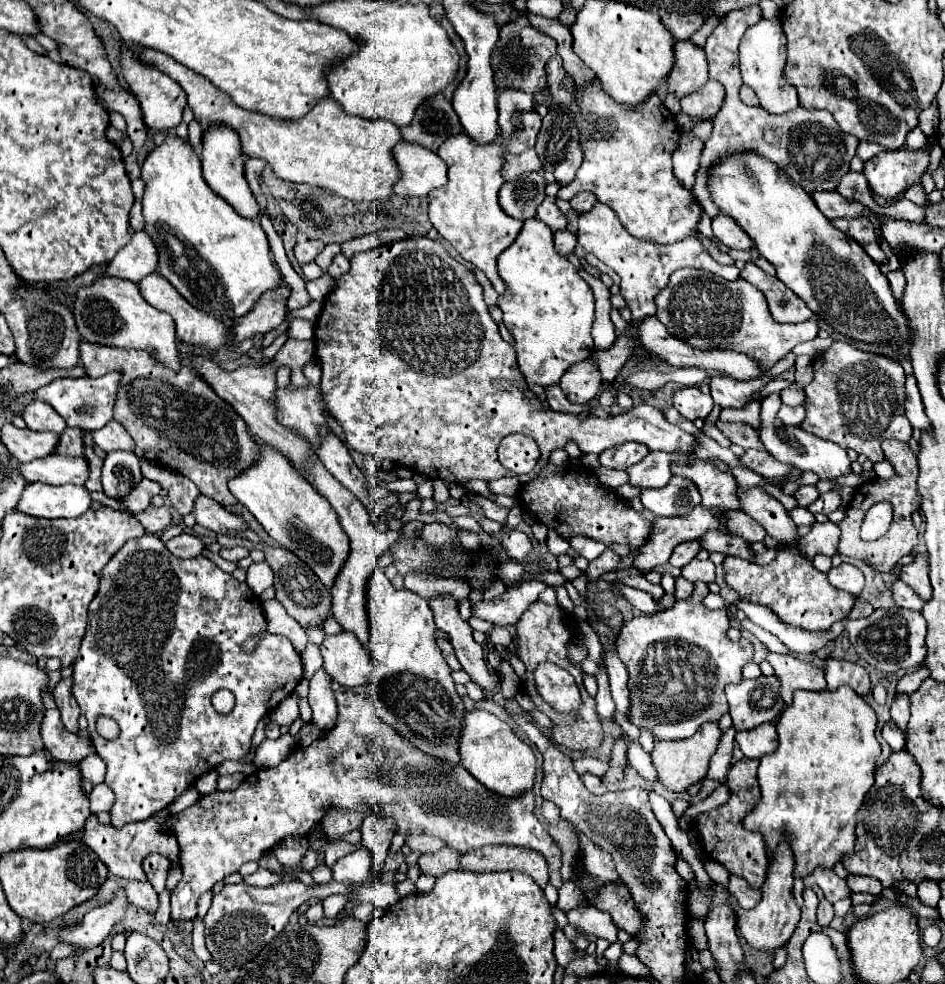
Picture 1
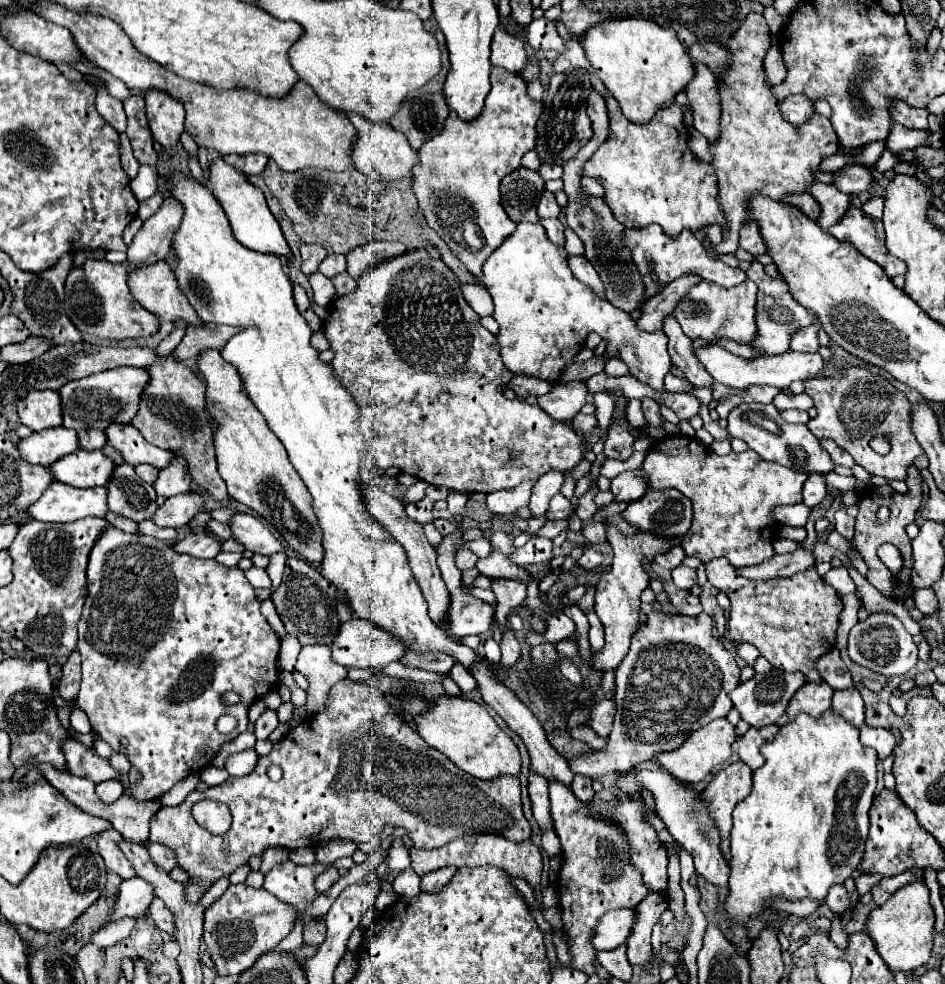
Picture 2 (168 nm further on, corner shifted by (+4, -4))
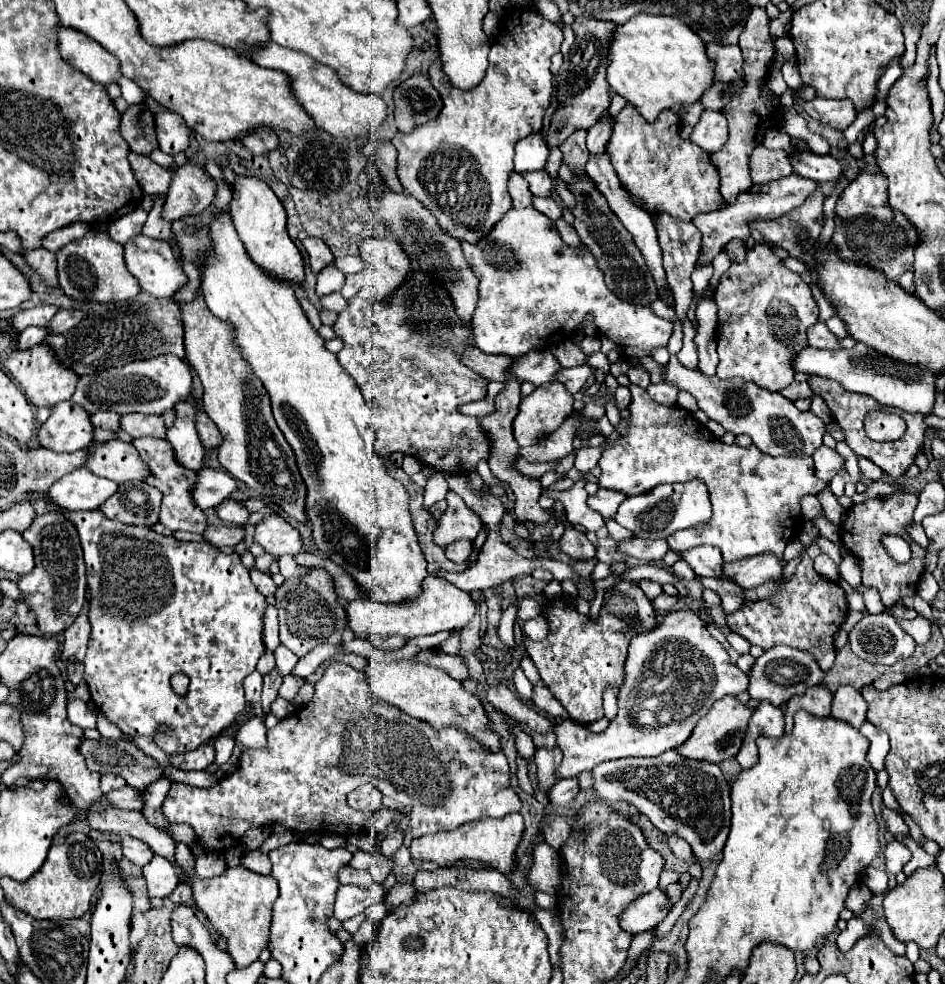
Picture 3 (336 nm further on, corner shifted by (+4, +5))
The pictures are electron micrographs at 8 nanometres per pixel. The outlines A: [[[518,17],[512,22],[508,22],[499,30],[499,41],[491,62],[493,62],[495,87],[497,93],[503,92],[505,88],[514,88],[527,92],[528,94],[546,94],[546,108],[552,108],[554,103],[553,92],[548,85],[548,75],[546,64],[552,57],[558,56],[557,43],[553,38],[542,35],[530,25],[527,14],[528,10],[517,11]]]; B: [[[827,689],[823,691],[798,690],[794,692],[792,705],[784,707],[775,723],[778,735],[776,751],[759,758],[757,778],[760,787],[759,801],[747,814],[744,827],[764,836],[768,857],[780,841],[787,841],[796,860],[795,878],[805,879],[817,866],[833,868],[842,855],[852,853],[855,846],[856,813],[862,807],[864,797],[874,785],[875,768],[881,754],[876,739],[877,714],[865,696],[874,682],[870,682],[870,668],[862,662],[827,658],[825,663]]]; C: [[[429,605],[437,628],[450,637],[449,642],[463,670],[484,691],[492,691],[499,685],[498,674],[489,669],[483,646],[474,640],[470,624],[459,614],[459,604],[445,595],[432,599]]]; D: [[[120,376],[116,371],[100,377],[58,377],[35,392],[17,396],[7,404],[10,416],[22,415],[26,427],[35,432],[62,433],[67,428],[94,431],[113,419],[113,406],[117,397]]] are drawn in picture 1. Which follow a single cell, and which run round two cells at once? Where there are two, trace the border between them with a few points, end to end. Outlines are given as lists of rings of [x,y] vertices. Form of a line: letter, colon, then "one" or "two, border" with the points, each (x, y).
A: one
B: two, border (826, 689), (836, 689), (845, 683), (864, 697)
C: one
D: two, border (21, 414), (32, 402), (40, 400), (47, 403), (63, 419), (67, 426)

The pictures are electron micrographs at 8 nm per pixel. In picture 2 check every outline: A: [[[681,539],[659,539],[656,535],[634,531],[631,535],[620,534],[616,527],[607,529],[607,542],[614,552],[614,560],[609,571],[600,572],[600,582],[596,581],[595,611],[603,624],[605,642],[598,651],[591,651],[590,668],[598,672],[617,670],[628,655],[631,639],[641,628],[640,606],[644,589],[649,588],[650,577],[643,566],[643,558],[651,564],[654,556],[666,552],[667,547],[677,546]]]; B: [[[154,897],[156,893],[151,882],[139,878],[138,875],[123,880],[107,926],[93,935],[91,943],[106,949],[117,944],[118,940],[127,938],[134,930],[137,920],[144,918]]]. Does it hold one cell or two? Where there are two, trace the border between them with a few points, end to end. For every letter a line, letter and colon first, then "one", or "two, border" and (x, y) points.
A: one
B: two, border (139, 917), (126, 916), (114, 921), (108, 921)

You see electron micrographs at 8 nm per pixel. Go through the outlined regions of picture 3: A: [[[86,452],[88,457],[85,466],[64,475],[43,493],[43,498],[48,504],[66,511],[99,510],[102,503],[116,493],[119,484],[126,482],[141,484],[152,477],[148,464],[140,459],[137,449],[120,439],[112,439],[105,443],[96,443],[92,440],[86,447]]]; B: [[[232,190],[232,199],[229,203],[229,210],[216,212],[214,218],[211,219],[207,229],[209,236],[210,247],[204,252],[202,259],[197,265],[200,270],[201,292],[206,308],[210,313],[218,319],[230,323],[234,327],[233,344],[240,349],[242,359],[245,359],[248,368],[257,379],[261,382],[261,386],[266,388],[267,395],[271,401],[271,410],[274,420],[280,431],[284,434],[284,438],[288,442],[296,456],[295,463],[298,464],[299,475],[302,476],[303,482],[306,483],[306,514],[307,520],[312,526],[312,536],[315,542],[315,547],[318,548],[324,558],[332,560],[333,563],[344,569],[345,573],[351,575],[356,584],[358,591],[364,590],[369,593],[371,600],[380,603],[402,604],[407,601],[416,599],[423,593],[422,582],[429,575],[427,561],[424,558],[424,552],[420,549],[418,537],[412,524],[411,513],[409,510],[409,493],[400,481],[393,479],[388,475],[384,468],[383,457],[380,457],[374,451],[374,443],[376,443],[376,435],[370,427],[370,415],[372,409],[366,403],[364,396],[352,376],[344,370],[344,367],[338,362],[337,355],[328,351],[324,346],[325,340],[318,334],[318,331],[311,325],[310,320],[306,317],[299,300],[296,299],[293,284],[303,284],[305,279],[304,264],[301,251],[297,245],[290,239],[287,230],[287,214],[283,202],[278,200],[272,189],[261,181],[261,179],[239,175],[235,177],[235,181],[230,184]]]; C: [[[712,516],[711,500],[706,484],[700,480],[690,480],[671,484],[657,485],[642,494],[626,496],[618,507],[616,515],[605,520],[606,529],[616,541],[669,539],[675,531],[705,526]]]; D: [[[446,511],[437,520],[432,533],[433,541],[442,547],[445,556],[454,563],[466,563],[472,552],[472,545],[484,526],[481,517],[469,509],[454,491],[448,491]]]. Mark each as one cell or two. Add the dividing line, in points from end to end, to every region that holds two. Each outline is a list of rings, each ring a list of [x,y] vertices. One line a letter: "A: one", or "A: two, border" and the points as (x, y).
A: two, border (85, 465), (88, 470), (100, 476), (110, 478), (118, 484)
B: two, border (229, 210), (231, 223), (250, 258), (262, 269), (292, 284)
C: two, border (612, 518), (630, 530), (636, 537)
D: two, border (472, 542), (466, 538), (460, 538), (451, 542), (444, 549)

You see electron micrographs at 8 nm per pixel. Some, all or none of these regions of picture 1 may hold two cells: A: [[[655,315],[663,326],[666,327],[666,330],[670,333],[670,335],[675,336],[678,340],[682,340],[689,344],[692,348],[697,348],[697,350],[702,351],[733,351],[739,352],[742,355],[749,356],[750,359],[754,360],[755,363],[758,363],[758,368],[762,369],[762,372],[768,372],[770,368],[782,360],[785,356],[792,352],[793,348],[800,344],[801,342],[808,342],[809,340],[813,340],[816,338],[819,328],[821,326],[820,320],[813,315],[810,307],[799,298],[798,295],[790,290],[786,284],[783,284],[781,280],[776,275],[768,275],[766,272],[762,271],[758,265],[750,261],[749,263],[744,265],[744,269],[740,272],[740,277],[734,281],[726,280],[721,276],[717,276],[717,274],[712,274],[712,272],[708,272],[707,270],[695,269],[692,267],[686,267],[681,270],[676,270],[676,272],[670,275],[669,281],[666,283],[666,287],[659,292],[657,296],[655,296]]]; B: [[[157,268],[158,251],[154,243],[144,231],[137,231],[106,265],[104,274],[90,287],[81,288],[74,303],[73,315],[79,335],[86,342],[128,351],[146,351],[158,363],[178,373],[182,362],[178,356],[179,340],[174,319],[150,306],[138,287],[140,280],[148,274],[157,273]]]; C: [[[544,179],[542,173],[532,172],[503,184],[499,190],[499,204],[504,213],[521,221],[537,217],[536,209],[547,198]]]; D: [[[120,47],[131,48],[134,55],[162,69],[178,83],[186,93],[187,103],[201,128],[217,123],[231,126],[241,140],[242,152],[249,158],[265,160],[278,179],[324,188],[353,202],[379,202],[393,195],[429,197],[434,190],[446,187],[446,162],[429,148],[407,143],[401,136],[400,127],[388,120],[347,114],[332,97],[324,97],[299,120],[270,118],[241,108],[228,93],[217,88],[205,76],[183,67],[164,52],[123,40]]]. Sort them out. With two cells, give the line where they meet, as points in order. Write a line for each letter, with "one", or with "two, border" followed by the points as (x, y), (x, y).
A: two, border (740, 277), (762, 292), (769, 313), (778, 321), (797, 322), (807, 319), (812, 314)
B: two, border (103, 275), (127, 279), (137, 285)
C: one
D: two, border (402, 138), (391, 150), (400, 170), (400, 179), (393, 186), (395, 194)

